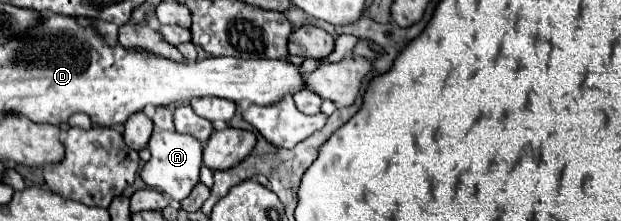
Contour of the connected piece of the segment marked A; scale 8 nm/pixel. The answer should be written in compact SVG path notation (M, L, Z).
M155 130L151 140L149 140L149 152L151 158L145 162L143 170L139 172L141 180L159 192L165 192L173 200L181 202L191 194L191 190L199 184L199 168L203 163L203 148L199 140L179 134L179 132L165 132L165 130Z

